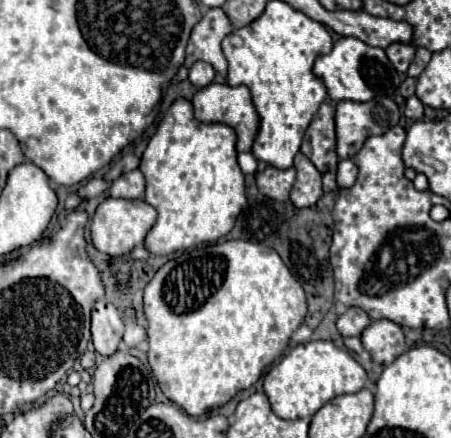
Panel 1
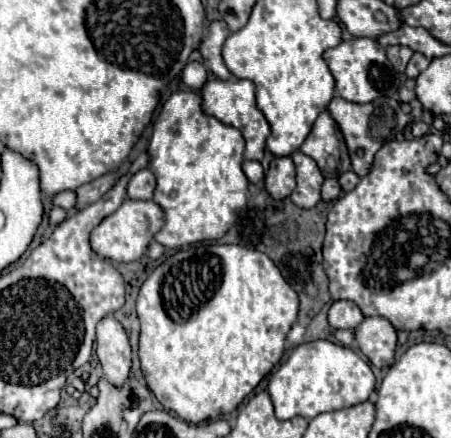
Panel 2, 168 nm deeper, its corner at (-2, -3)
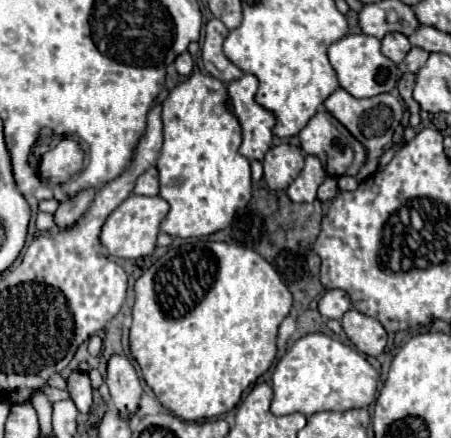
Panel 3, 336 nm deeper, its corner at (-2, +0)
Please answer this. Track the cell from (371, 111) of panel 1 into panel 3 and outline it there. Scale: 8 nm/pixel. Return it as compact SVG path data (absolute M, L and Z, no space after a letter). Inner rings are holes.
M337 88L325 100L325 108L365 146L367 160L357 174L357 182L363 182L365 178L369 178L371 174L377 172L377 166L379 166L383 152L393 146L393 132L401 124L401 118L403 118L403 106L401 106L399 98L393 94L379 94L373 98L359 100L359 98L353 98L351 94L347 94L343 88Z

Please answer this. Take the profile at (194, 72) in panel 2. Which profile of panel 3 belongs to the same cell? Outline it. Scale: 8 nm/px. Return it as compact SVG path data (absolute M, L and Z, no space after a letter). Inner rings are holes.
M189 52L181 54L181 56L177 58L177 62L175 62L175 68L177 68L177 72L179 72L181 76L189 76L189 74L193 72L193 58L191 58L191 54L189 54Z

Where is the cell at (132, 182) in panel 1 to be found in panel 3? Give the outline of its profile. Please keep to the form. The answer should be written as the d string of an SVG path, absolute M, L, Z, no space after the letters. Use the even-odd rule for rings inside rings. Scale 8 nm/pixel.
M151 166L147 172L143 172L137 178L133 194L141 194L141 196L157 196L159 194L159 174L157 174L155 166Z

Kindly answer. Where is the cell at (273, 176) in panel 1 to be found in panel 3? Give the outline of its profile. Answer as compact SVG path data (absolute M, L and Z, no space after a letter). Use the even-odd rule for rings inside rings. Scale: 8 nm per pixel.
M287 142L273 146L263 160L265 182L271 190L287 190L287 186L297 178L303 166L303 154L297 146Z

